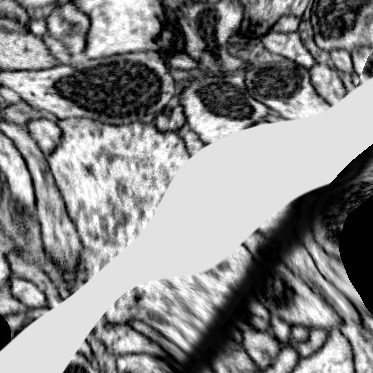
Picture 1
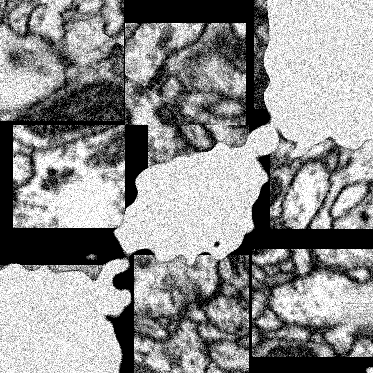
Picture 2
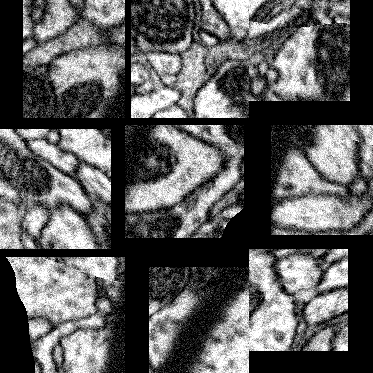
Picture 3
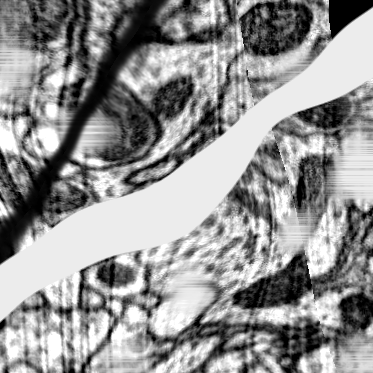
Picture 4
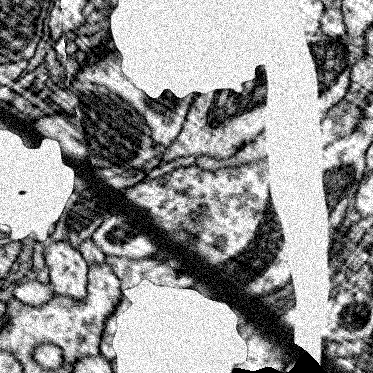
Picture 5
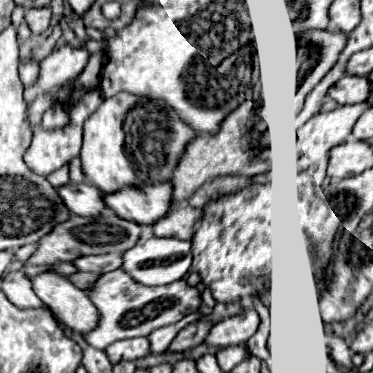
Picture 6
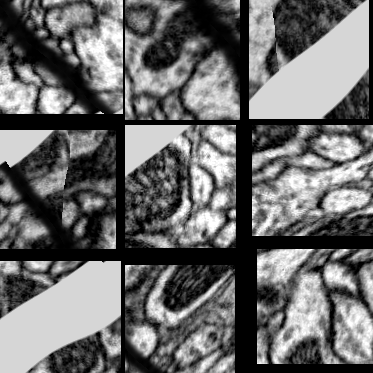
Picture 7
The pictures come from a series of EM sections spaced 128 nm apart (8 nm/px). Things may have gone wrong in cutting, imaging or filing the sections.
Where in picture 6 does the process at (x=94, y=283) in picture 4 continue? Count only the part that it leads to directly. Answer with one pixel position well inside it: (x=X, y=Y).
(x=160, y=263)

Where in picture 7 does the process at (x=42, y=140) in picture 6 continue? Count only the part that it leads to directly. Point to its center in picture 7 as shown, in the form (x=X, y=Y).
(x=54, y=100)

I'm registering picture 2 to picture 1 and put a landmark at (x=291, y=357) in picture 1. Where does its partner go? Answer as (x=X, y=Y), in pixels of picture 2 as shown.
(x=274, y=296)

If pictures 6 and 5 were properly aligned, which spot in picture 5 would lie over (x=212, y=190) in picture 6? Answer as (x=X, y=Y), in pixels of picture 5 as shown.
(x=168, y=179)

